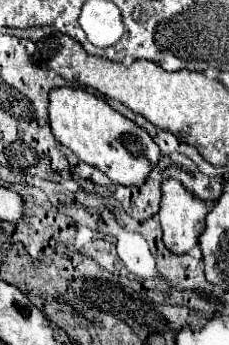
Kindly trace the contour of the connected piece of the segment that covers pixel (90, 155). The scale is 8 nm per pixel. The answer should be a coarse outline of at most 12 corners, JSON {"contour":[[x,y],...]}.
{"contour":[[50,89],[52,135],[114,183],[140,185],[152,137],[82,89]]}

